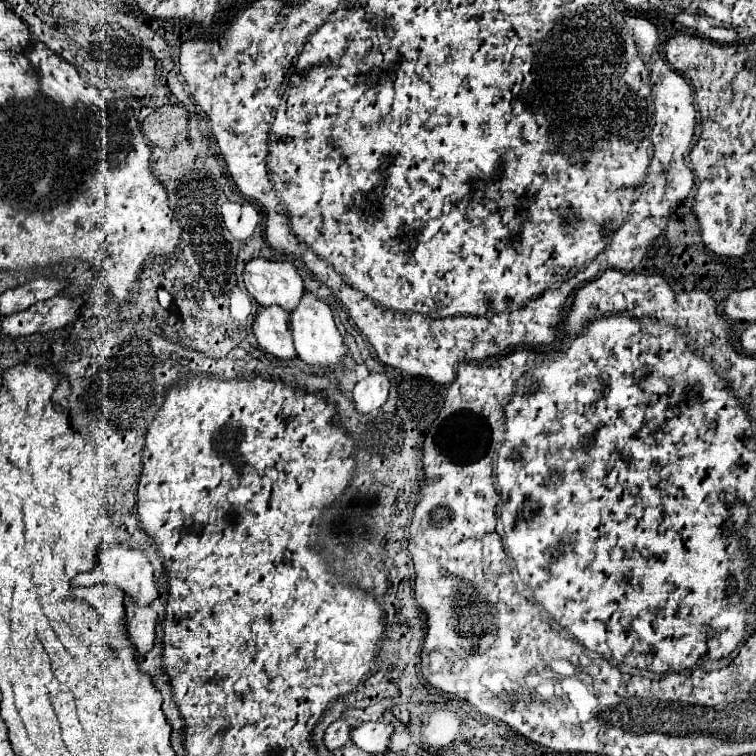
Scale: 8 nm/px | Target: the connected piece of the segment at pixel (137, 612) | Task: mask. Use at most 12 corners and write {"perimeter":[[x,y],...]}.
{"perimeter":[[126,602],[128,636],[138,660],[152,650],[158,614]]}

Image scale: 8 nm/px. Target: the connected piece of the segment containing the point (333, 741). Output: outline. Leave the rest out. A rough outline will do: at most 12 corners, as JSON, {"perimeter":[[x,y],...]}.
{"perimeter":[[336,720],[324,734],[328,750],[350,742],[350,730],[344,720]]}

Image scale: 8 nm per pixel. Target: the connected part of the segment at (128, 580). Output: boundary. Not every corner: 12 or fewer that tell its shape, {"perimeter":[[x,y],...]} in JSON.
{"perimeter":[[102,542],[74,586],[108,582],[138,604],[158,594],[154,566],[124,542]]}

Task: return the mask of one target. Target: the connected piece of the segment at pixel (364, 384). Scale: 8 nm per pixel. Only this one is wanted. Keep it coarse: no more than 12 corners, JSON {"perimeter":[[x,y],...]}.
{"perimeter":[[376,372],[356,382],[356,410],[368,414],[388,400],[390,378]]}

